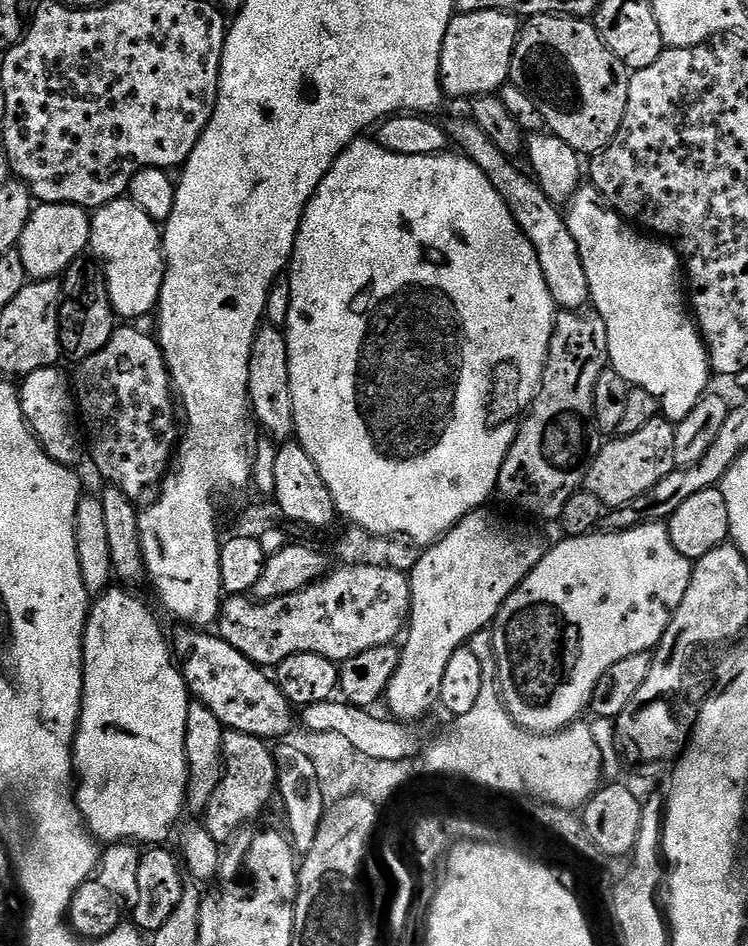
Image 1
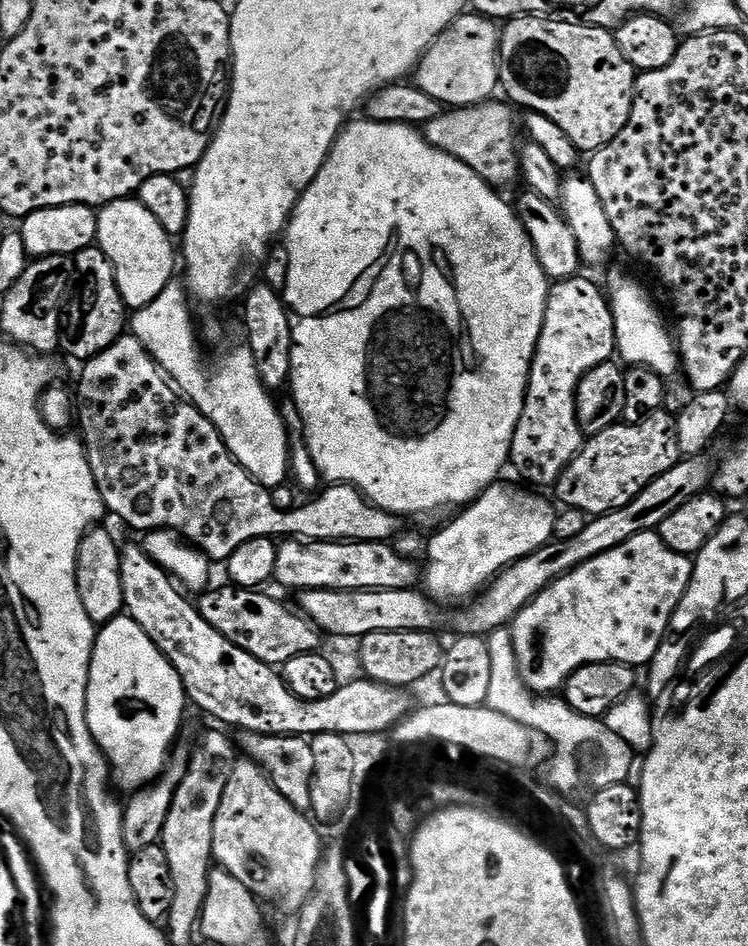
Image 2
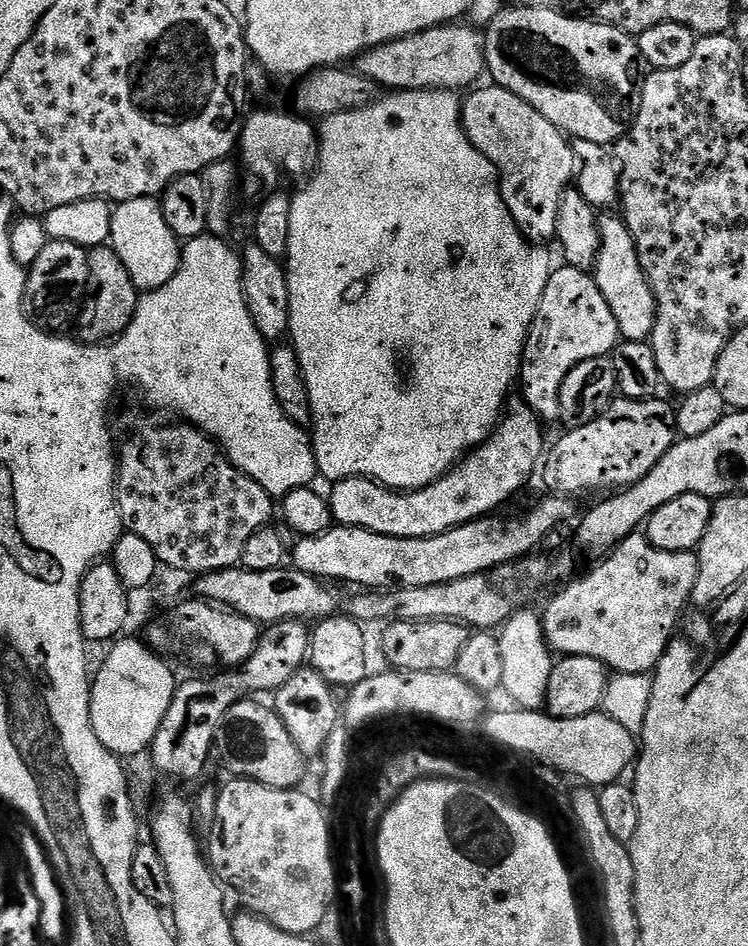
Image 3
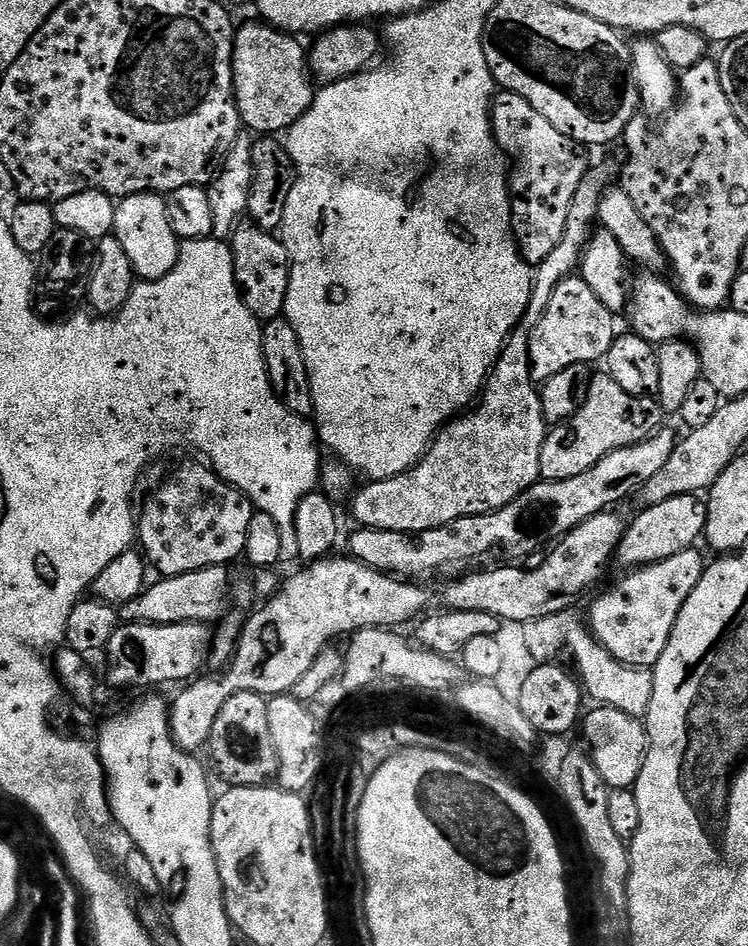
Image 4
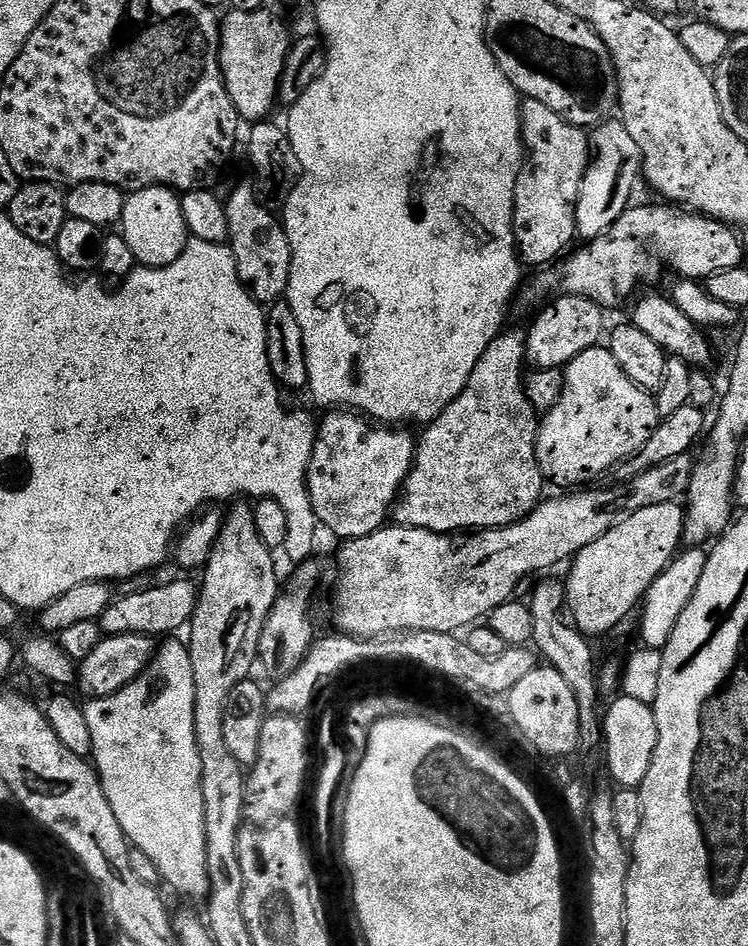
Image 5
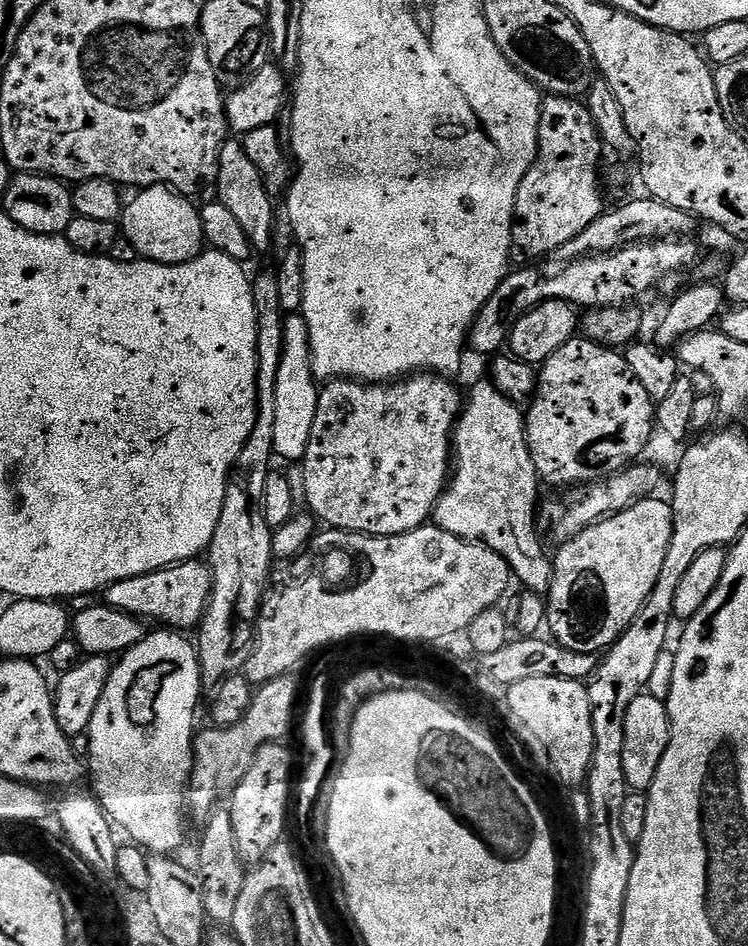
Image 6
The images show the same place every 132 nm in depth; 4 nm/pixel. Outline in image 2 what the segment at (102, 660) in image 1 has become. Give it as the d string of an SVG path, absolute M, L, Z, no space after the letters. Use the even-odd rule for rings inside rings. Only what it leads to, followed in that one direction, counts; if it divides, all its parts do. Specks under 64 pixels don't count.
M121 614L97 631L86 690L86 722L90 726L90 734L94 734L104 757L108 759L111 783L119 791L121 788L125 794L136 793L155 783L163 774L177 743L180 723L184 720L184 704L186 697L178 670L174 670L158 646L150 642L146 630L142 630L138 622L131 620L127 614Z

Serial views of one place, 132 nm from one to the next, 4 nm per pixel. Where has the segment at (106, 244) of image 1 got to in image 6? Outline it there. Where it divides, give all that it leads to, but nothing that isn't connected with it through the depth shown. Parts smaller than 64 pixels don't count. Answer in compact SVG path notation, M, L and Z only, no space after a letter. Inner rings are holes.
M154 184L150 188L139 189L136 197L125 203L122 213L122 236L134 246L137 257L153 260L159 264L185 264L198 258L205 251L204 235L202 234L202 218L200 208L192 205L193 201L183 192L166 184Z

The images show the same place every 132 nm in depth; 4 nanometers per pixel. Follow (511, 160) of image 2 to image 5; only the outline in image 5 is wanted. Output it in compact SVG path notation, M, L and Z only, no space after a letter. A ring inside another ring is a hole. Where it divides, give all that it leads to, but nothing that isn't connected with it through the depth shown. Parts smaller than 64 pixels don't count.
M529 99L523 101L520 110L520 135L526 149L526 159L514 190L512 229L516 235L516 251L525 265L548 264L551 260L559 261L569 251L568 243L576 236L576 203L580 183L588 169L590 136L585 129L576 127L554 110L542 106L542 102Z

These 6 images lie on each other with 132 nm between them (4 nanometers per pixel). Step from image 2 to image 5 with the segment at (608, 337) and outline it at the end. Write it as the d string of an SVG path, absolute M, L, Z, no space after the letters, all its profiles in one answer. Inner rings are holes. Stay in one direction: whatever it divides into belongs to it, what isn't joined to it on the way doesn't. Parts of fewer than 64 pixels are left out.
M560 294L560 297L544 313L542 312L535 317L537 320L533 322L532 329L527 329L526 332L528 337L526 360L533 369L563 369L571 360L578 358L578 354L582 354L582 350L597 347L605 335L605 309L596 301L588 299L587 296ZM600 335L602 335L601 340Z

